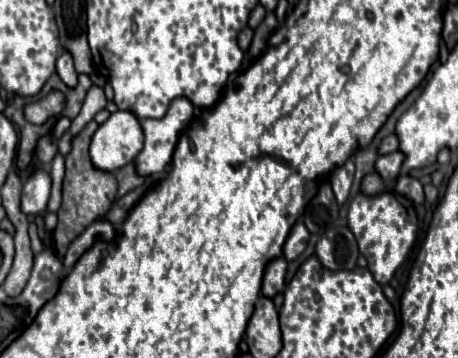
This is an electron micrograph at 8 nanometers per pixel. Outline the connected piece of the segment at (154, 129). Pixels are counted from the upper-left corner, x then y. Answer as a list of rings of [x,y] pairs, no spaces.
[[[177,97],[169,105],[165,117],[141,121],[145,145],[141,153],[135,157],[135,167],[139,175],[159,173],[171,163],[171,155],[177,145],[179,133],[185,129],[191,117],[193,117],[191,101],[187,97]]]

